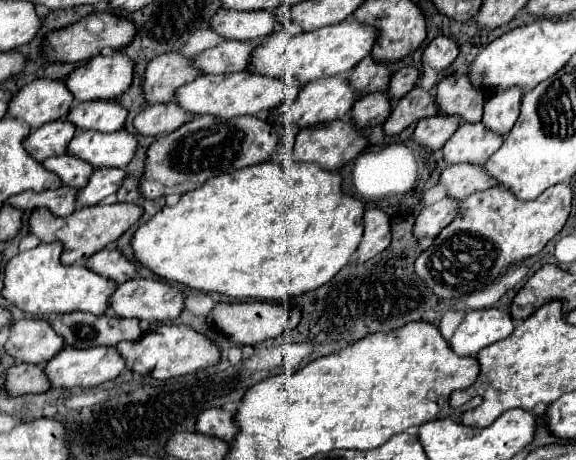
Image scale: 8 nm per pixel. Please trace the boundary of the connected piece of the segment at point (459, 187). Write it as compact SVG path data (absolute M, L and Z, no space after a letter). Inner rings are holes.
M452 164L442 172L440 184L448 188L450 198L464 200L474 192L496 186L498 180L486 174L484 164Z

